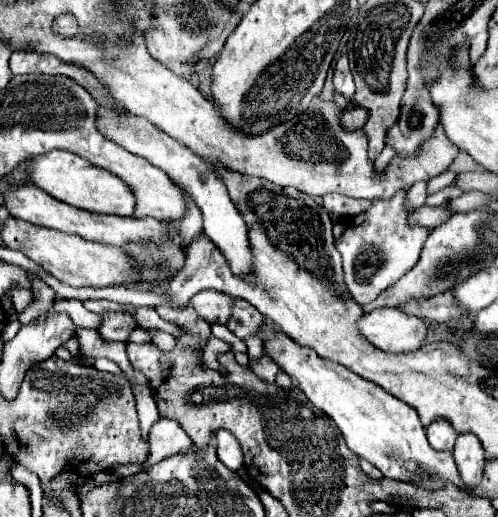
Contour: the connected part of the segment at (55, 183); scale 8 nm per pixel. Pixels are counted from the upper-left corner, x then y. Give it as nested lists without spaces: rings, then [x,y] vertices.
[[[51,151],[47,155],[27,161],[27,165],[29,165],[31,183],[67,205],[87,209],[93,213],[107,213],[107,215],[121,215],[121,217],[133,215],[135,195],[129,189],[129,185],[117,175],[105,169],[97,169],[87,159],[71,151]]]

